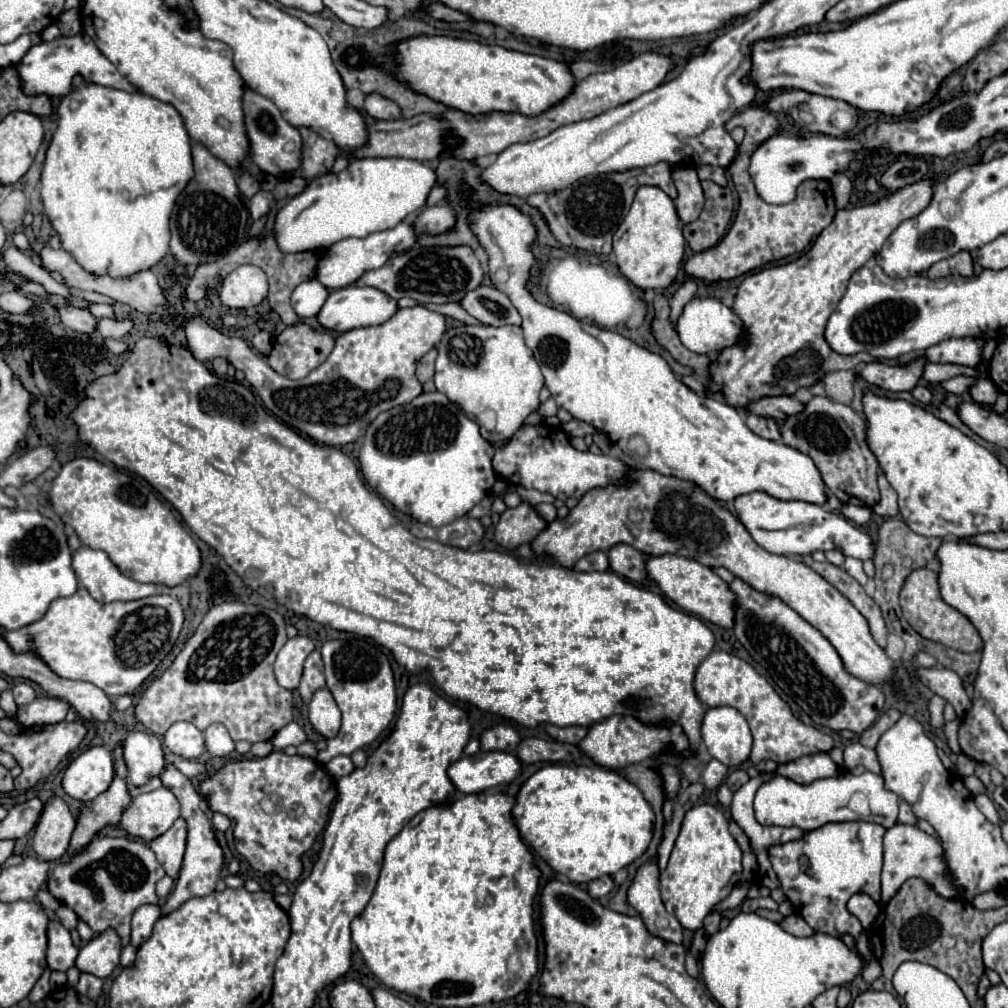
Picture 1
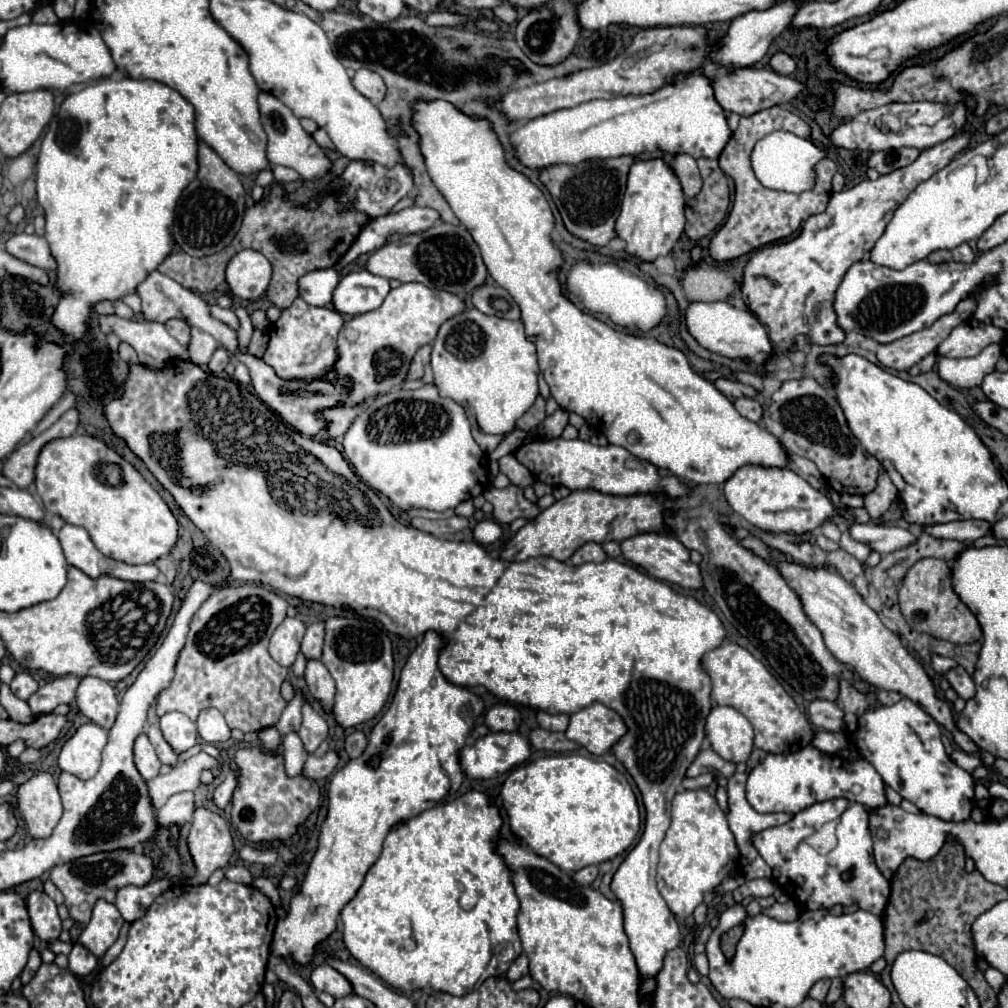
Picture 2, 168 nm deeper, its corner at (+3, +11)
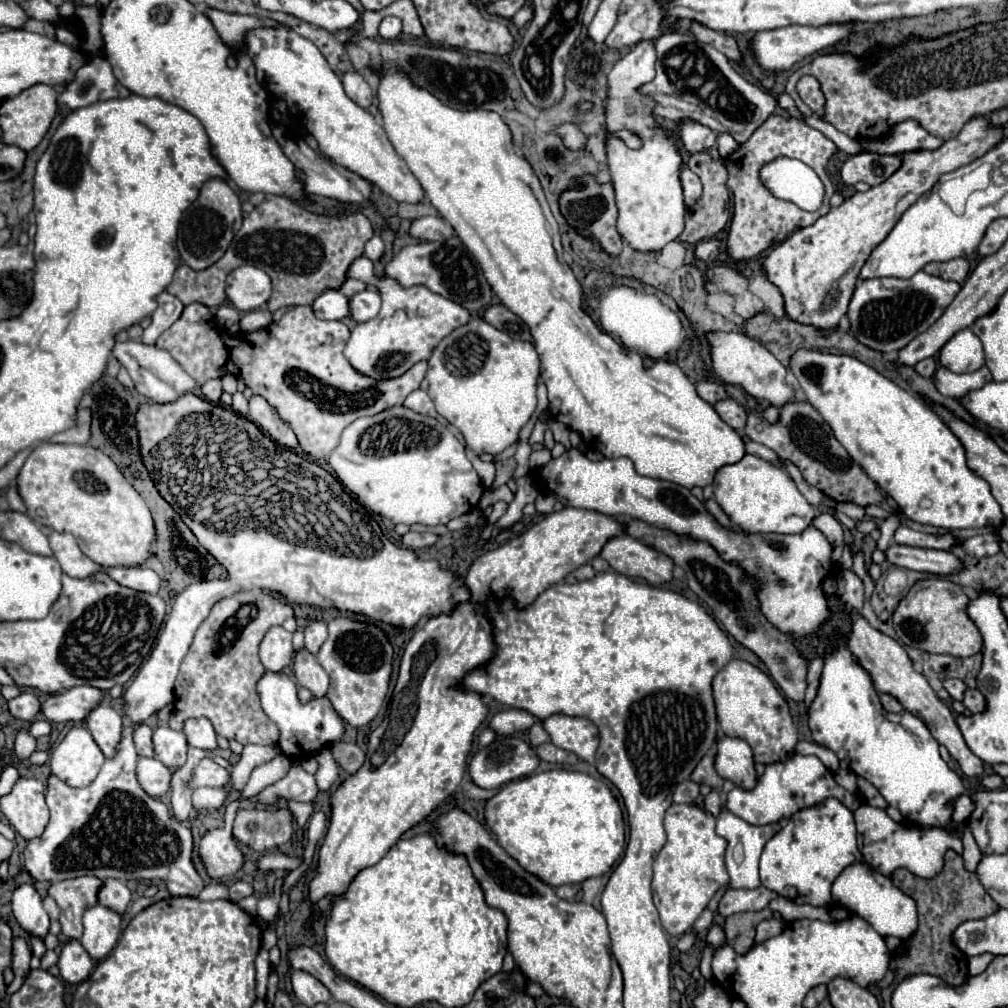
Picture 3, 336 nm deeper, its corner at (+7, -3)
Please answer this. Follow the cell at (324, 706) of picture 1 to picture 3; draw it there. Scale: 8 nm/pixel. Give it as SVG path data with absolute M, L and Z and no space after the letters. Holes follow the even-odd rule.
M300 650L294 658L294 676L298 686L308 688L316 698L326 696L328 692L328 674L316 662L316 658L308 650Z

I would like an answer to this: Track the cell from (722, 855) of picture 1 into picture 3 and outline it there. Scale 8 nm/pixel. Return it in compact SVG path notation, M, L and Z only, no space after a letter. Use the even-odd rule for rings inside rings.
M672 804L664 816L664 828L668 840L654 860L652 892L664 930L680 936L692 928L714 892L728 884L730 876L724 866L728 842L716 834L716 818L696 804Z

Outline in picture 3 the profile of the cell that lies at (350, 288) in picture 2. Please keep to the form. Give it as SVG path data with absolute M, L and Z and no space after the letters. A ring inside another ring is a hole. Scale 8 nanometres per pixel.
M362 290L358 294L354 294L350 300L350 320L354 322L368 322L372 318L376 318L376 314L380 312L380 294L374 290Z

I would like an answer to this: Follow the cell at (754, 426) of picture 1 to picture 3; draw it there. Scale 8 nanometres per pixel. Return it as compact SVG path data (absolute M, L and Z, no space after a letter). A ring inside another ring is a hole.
M722 400L722 402L716 402L716 404L714 404L714 410L720 414L720 418L722 418L728 426L732 426L732 428L738 430L738 432L744 430L748 414L746 414L746 410L744 410L740 404L736 404L734 400Z

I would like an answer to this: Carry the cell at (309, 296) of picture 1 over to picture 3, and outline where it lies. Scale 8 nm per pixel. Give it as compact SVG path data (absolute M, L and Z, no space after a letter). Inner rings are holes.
M328 290L314 300L312 310L322 320L344 320L348 316L348 298L340 290Z

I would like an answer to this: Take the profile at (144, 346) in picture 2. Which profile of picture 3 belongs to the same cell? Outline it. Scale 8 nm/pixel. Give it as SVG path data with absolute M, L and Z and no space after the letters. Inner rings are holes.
M138 340L116 342L112 348L112 356L128 370L136 384L136 390L152 402L174 402L178 396L192 392L196 386L192 376L188 376L184 368L180 368L180 364L176 364L176 360L172 360L172 356L158 346L148 346Z

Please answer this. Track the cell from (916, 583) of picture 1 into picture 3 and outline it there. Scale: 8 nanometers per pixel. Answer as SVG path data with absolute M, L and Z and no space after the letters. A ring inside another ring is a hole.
M930 578L920 580L912 586L906 598L900 600L894 612L894 630L896 636L912 648L920 648L924 652L934 654L950 654L958 658L966 658L978 654L982 650L982 636L974 622L966 614L968 596L962 588L946 578Z

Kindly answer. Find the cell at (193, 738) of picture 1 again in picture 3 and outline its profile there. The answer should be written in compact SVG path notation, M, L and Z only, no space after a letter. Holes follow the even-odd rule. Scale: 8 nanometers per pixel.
M166 724L158 726L154 730L154 752L156 752L156 758L172 768L180 768L184 766L184 760L186 760L186 752L188 752L188 742L186 742L186 736L184 732L176 732L172 728L168 728Z

